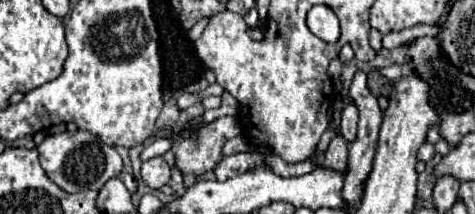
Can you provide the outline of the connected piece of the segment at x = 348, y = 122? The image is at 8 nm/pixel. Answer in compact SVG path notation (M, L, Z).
M355 105L345 107L345 109L343 109L343 117L341 117L341 127L339 127L339 131L341 131L341 135L343 135L349 143L353 143L353 141L357 139L357 123L359 123L359 111L357 111L357 107L355 107Z

